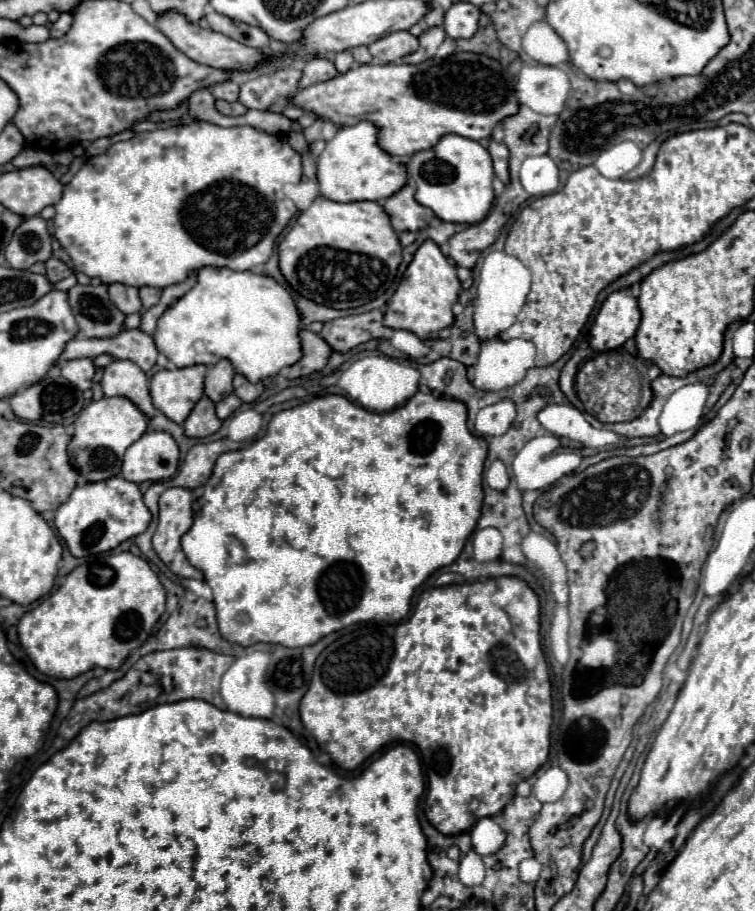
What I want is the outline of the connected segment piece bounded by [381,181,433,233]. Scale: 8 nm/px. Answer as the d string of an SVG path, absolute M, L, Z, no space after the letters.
M407 181L407 185L403 185L403 189L399 189L399 193L393 193L391 197L387 197L381 205L383 211L389 215L391 225L397 233L401 231L417 231L429 225L433 211L419 205L415 201L415 183Z

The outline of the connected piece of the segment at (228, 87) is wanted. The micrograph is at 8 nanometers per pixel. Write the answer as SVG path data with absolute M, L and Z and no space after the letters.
M225 81L225 83L217 83L211 87L211 93L215 99L223 99L223 101L237 101L239 99L239 85L235 81Z

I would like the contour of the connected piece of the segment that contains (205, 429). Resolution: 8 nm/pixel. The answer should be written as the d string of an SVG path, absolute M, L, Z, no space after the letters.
M203 397L185 419L183 429L189 437L209 437L219 431L221 419L215 413L215 403L209 397Z

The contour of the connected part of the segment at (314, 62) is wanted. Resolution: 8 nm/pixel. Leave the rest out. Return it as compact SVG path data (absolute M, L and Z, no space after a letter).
M315 57L315 59L309 59L305 61L303 65L303 77L301 77L301 83L299 87L309 87L313 83L319 83L319 81L327 81L327 79L333 79L337 75L337 69L335 69L335 63L329 61L329 59L321 59L321 57Z

